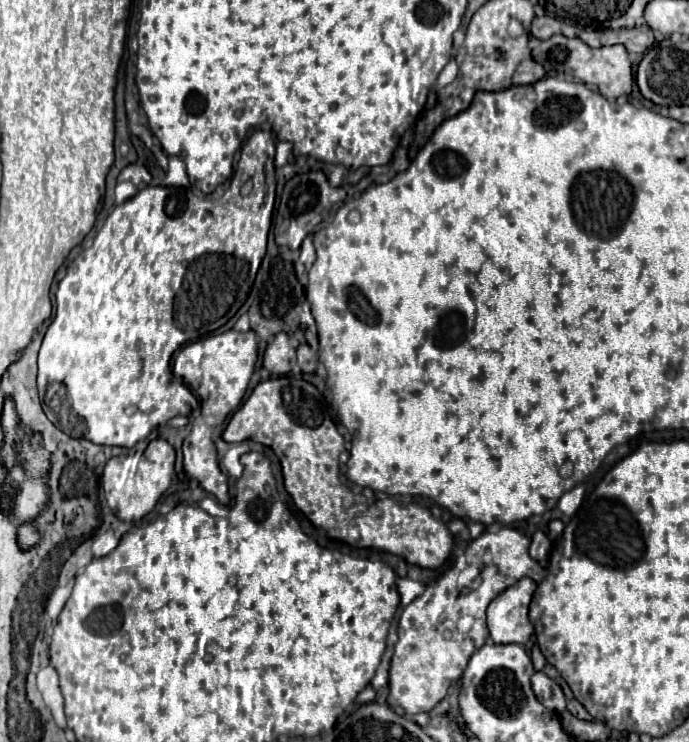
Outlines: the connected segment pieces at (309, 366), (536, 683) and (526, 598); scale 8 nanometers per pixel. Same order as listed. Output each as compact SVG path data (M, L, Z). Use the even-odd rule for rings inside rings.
M300 344L298 346L298 364L302 368L302 372L314 372L318 366L318 354L310 350L308 344Z
M534 672L532 676L532 688L536 698L556 714L562 714L566 710L566 696L560 688L560 684L552 678L548 678L544 672Z
M522 578L490 602L488 630L496 644L526 644L530 640L534 626L528 618L528 606L534 590L536 582Z

